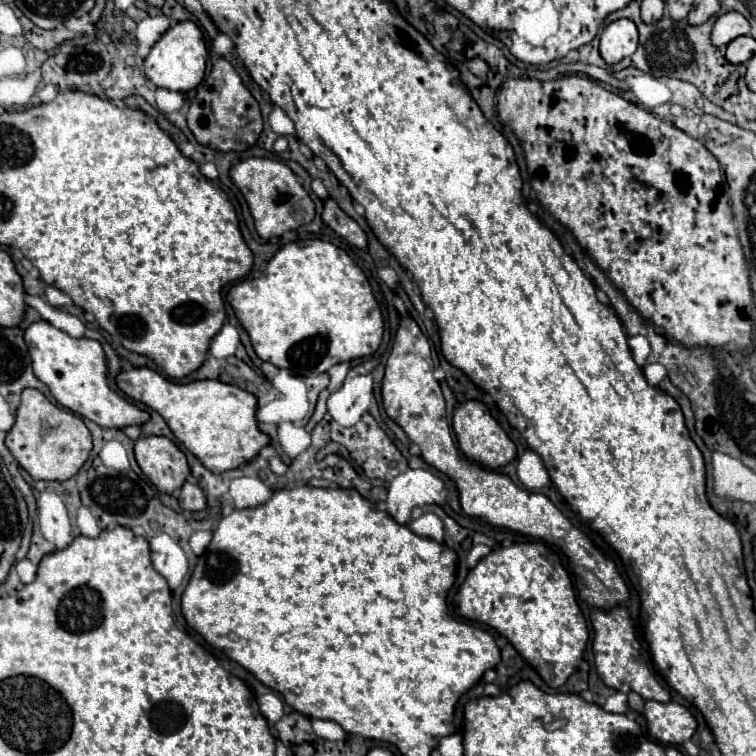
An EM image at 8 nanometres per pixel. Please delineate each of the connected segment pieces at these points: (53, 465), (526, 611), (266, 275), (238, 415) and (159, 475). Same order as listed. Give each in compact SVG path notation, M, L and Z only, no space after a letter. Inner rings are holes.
M24 389L20 407L16 411L16 423L6 435L6 447L10 449L18 465L26 469L32 479L66 481L74 477L80 471L80 467L86 463L92 451L92 437L88 427L78 415L56 407L38 389ZM58 433L64 435L64 447L48 445L48 437Z
M514 543L512 547L498 547L490 551L478 565L468 573L452 599L454 609L460 617L480 621L504 635L514 649L540 673L546 685L560 687L575 672L578 661L588 641L588 625L576 603L572 581L560 563L560 557L544 543Z
M312 239L304 245L284 245L270 259L268 267L262 271L260 277L244 279L232 285L226 293L226 299L232 305L238 321L250 335L256 355L262 361L268 361L278 369L290 369L300 377L322 375L342 361L372 355L380 347L384 333L382 313L372 295L366 275L346 255L346 251L322 239Z
M148 367L120 371L116 385L130 399L158 411L170 425L174 437L212 473L224 473L248 463L260 453L262 447L270 443L268 435L264 435L256 423L256 397L236 385L226 385L212 379L172 383Z
M140 437L134 443L134 455L142 473L162 493L174 493L190 475L184 453L168 437Z

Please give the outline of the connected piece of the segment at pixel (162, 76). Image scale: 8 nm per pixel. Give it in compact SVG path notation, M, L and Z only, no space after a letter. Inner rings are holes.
M192 21L174 23L152 47L150 55L144 59L144 67L146 67L146 77L156 87L162 87L168 91L180 91L180 93L186 93L198 87L206 71L206 43L198 25Z

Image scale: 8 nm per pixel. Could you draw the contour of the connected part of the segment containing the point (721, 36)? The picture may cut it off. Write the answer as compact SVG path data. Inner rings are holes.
M736 11L724 13L716 19L712 29L712 45L714 47L726 47L736 37L750 35L750 23Z

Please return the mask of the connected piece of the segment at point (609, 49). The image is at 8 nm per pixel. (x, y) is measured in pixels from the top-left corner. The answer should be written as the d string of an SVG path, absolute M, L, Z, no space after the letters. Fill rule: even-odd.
M618 19L618 21L610 23L600 37L600 55L608 65L616 65L624 57L630 57L636 51L636 47L638 47L638 31L636 31L634 21L630 21L630 19Z

